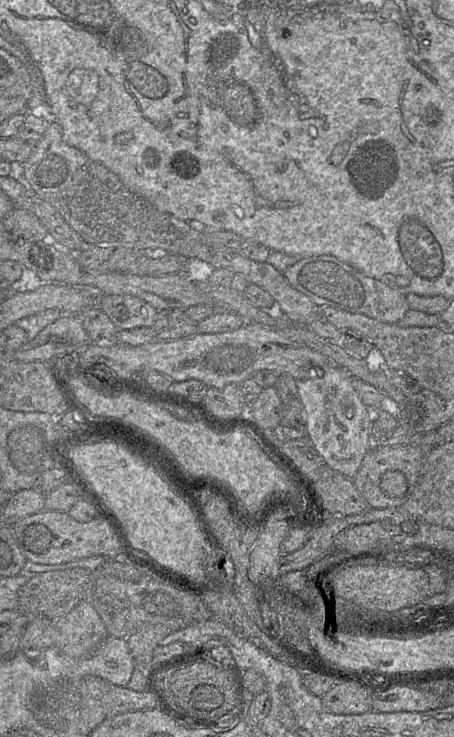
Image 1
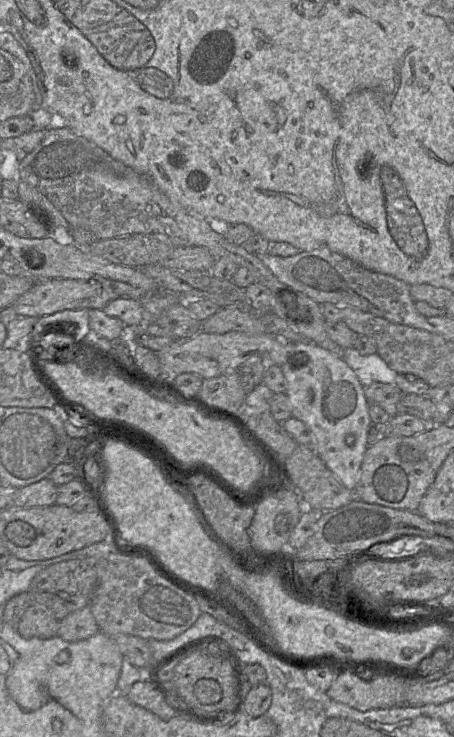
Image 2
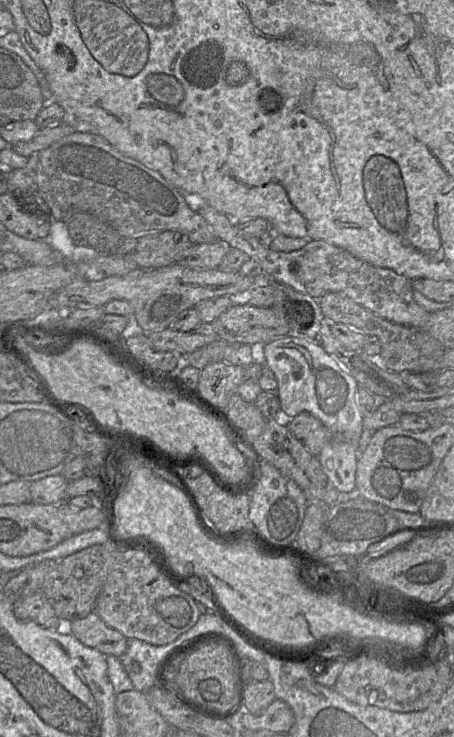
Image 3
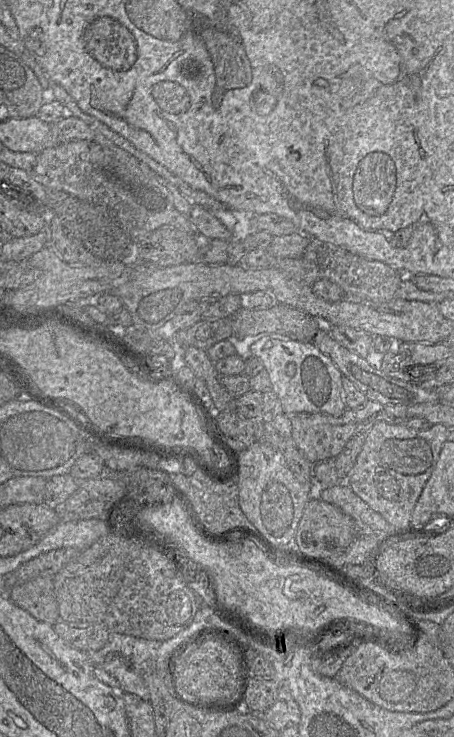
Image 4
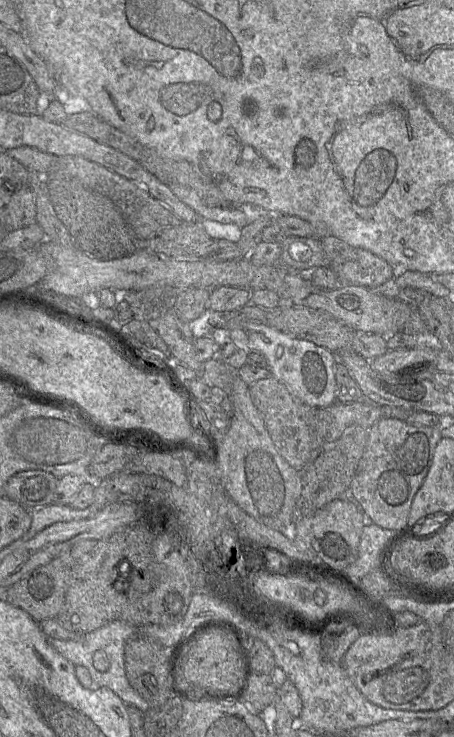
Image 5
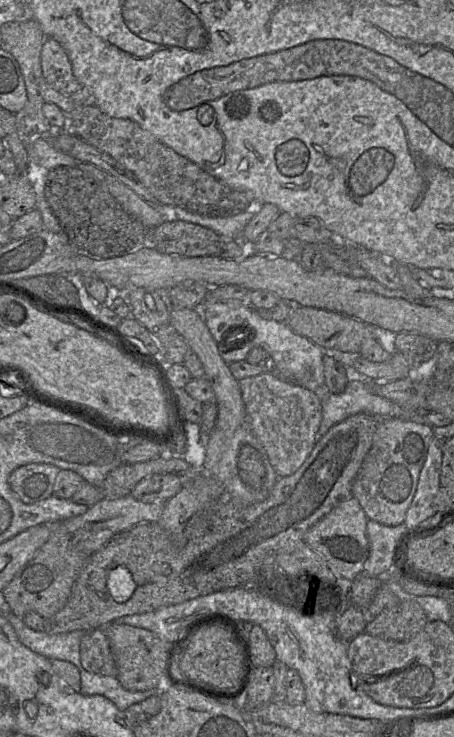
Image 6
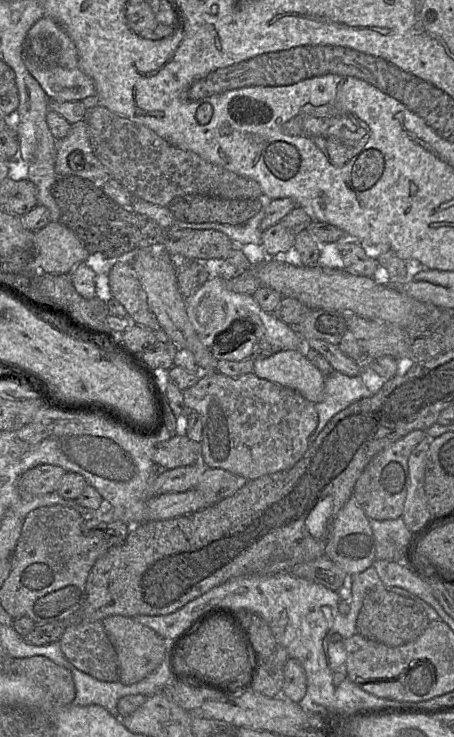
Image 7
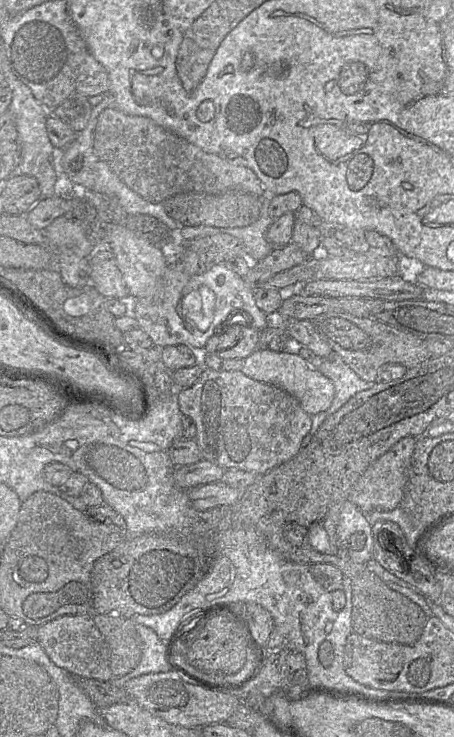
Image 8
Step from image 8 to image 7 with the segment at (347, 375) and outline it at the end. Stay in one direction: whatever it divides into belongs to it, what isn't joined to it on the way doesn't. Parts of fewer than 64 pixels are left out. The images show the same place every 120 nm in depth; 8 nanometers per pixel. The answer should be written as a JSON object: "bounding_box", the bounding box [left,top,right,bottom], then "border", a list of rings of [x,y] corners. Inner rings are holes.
{"bounding_box":[308,371,374,447],"border":[[[333,371],[325,377],[324,398],[315,404],[318,424],[308,438],[308,447],[325,427],[326,423],[338,412],[352,403],[374,395],[364,384],[361,375],[347,376]]]}

